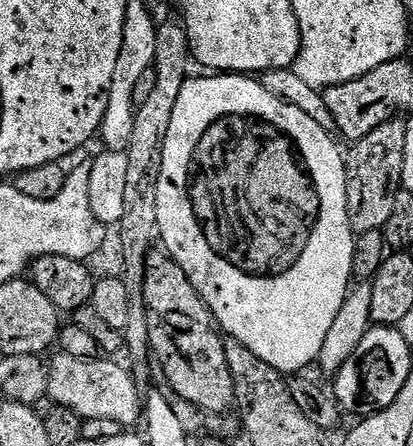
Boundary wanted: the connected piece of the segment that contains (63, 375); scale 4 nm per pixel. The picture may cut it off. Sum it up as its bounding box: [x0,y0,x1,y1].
[48,353,142,428]

